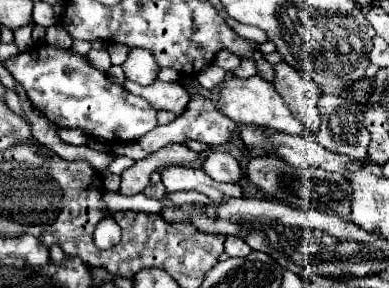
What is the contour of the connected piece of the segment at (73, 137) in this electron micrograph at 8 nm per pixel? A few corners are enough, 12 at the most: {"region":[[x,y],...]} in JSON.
{"region":[[60,128],[59,137],[66,143],[81,146],[88,142],[81,129]]}

